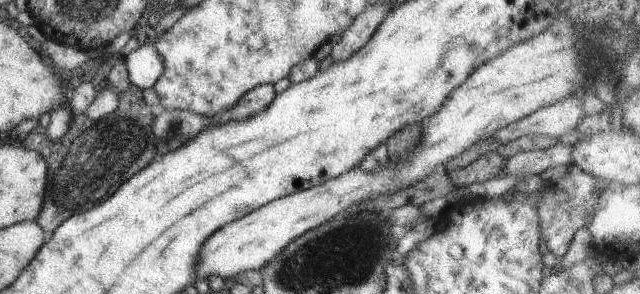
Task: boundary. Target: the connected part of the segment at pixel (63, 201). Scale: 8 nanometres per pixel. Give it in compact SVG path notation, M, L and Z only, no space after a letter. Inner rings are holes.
M130 84L125 92L117 95L117 107L113 112L97 119L89 119L83 114L71 115L69 128L59 140L47 140L45 133L36 135L31 132L19 140L23 148L39 151L47 162L43 204L33 220L43 230L46 239L65 218L99 204L99 200L109 196L132 174L154 159L155 136L151 132L151 120L155 109L147 105L142 96L142 89ZM101 176L105 186L103 194Z

